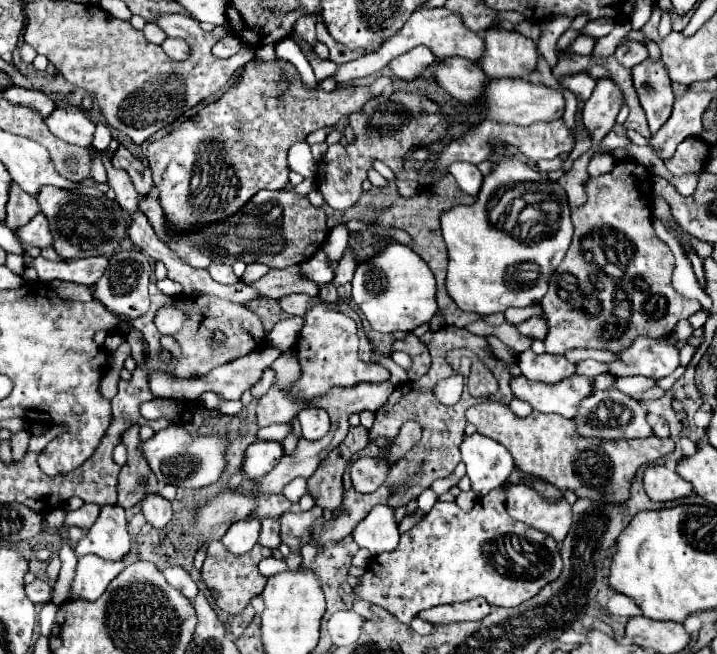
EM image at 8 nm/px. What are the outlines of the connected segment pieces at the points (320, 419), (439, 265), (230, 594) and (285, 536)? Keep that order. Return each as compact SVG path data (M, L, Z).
M307 407L307 409L299 411L299 423L301 423L303 437L309 441L321 439L323 435L327 435L327 431L331 427L329 413L319 407Z
M447 175L443 181L439 181L437 185L433 185L431 189L421 189L417 197L413 199L399 199L395 201L389 211L385 211L379 219L377 219L377 225L385 225L385 227L401 227L405 229L411 237L413 237L413 243L411 243L411 249L415 249L425 261L427 265L431 267L435 279L437 279L437 303L439 303L439 309L443 311L445 315L445 323L447 325L455 325L455 327L465 327L473 321L485 321L493 327L505 323L505 317L503 315L477 315L477 313L463 313L459 311L459 307L451 301L451 297L447 297L447 289L445 289L445 273L447 273L447 247L443 245L443 235L441 235L441 225L439 225L439 217L443 211L459 205L459 201L475 201L473 195L467 195L459 189L459 185L455 183L455 179L451 175Z
M211 541L209 549L207 549L207 557L205 557L205 565L203 565L203 579L211 591L211 595L217 601L217 607L223 609L229 615L237 615L245 609L245 605L249 603L249 599L253 595L259 595L263 591L263 585L267 583L267 577L259 575L257 571L257 563L263 557L269 557L271 551L263 545L255 545L247 555L233 555L229 553L221 541Z
M315 505L311 511L305 513L283 513L279 517L281 523L281 541L289 545L293 553L299 553L303 545L309 543L309 529L319 519L323 511Z

